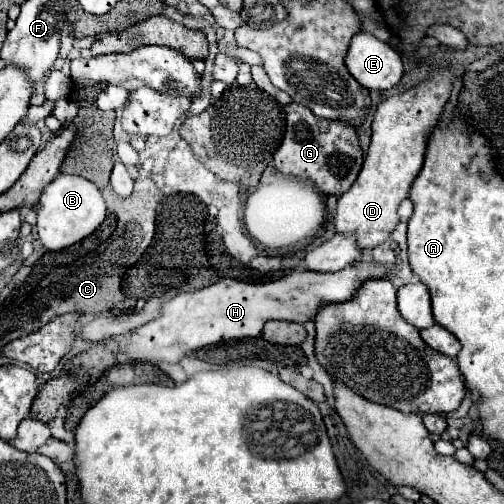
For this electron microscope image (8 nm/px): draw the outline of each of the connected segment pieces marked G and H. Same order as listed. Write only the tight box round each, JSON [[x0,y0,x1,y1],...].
[[273,104,363,196],[119,262,389,362]]

